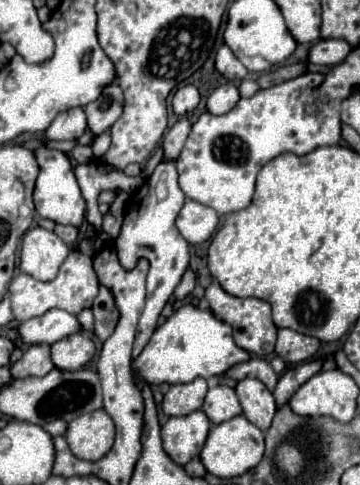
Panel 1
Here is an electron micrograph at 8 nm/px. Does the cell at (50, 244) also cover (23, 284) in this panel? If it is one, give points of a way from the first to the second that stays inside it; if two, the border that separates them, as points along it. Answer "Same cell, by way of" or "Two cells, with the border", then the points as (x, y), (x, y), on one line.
Two cells, with the border (18, 272), (29, 274), (29, 276), (33, 276), (37, 280), (54, 280), (57, 277), (61, 264), (70, 254), (70, 249)

